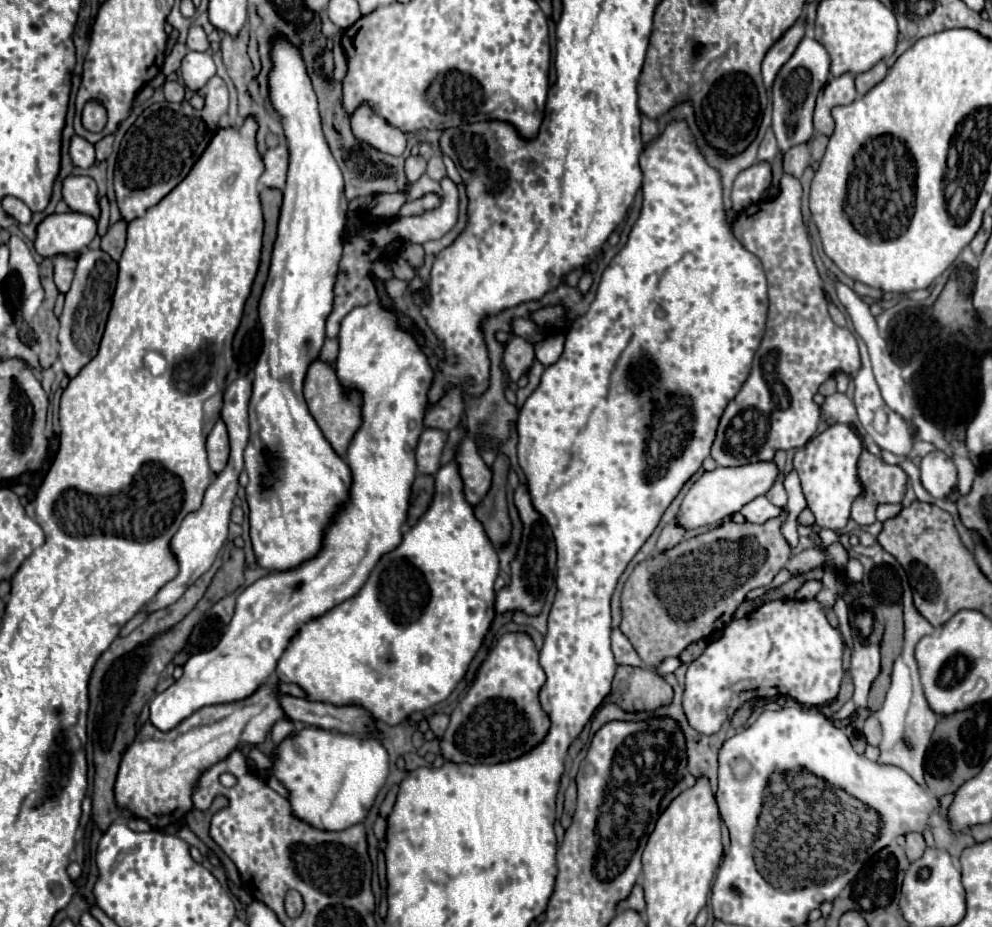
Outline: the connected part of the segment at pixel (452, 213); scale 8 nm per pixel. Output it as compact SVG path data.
M445 177L441 181L443 189L443 203L441 207L427 211L419 217L401 217L391 225L379 225L369 229L365 235L373 239L377 245L389 245L395 239L403 239L407 243L427 243L431 239L441 239L449 233L459 215L459 191L457 185Z

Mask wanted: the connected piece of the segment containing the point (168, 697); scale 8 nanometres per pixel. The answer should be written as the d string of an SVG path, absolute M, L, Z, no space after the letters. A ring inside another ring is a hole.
M369 303L363 307L355 307L341 321L339 331L339 355L335 361L337 377L345 389L357 389L363 395L363 425L355 433L347 463L353 473L353 485L349 491L349 501L341 513L335 515L331 527L325 533L323 549L319 555L297 569L283 573L269 573L261 577L253 585L249 585L237 601L235 615L217 643L213 651L203 651L193 655L185 663L185 671L181 679L177 679L169 689L157 693L149 703L149 721L159 731L167 733L175 729L183 719L193 715L197 709L211 703L235 703L251 697L275 671L281 653L289 647L291 639L299 633L301 625L321 617L341 601L353 597L361 585L367 581L373 565L381 559L381 555L389 553L401 543L401 525L407 521L411 485L415 481L417 463L415 463L415 447L421 431L425 429L423 417L429 407L429 385L433 383L433 369L429 365L427 355L421 351L417 341L397 325L397 317L393 311L385 309L379 303Z

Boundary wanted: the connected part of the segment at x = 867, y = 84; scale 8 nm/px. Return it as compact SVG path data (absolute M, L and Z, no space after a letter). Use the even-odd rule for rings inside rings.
M881 61L881 63L877 63L871 71L867 71L867 73L861 73L861 75L857 75L857 79L855 79L855 87L857 87L857 93L859 95L865 95L869 89L873 89L879 81L883 81L883 77L887 75L887 67L885 67L885 63Z

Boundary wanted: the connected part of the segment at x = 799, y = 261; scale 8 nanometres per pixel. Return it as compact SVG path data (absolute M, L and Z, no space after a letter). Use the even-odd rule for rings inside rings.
M783 175L779 197L741 211L733 233L747 251L763 261L769 281L769 321L753 369L737 397L729 401L717 429L711 457L721 467L771 461L779 449L803 447L819 425L821 407L813 401L819 385L837 371L857 373L861 367L853 333L835 325L827 311L821 277L801 219L799 179Z

